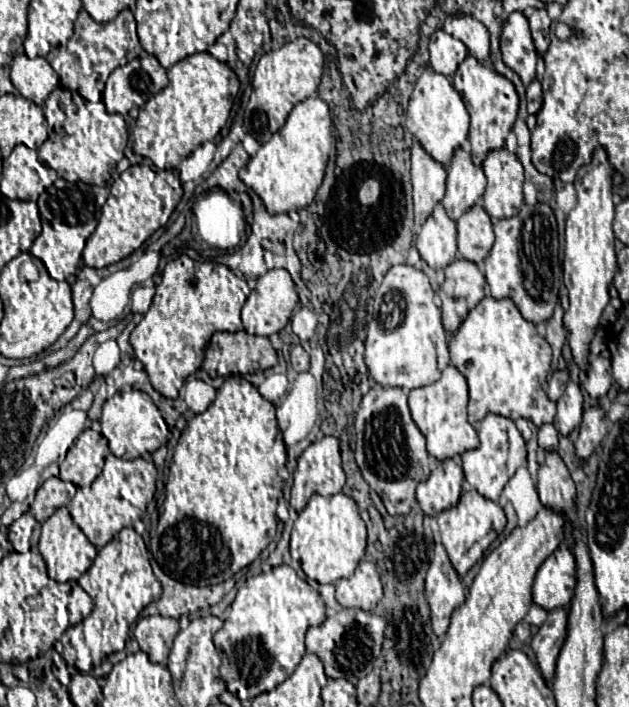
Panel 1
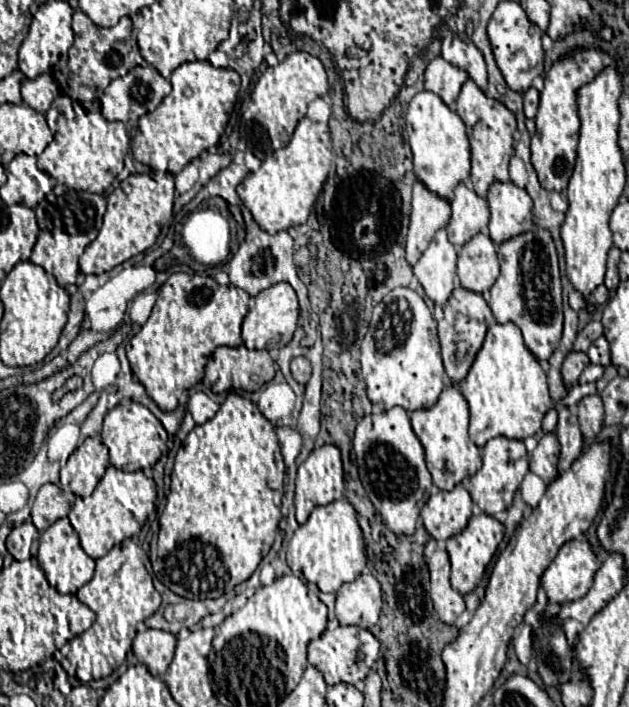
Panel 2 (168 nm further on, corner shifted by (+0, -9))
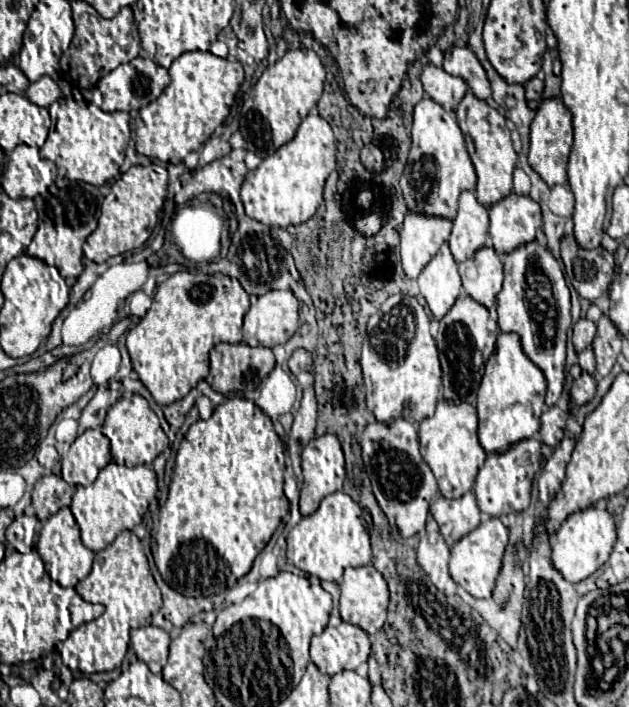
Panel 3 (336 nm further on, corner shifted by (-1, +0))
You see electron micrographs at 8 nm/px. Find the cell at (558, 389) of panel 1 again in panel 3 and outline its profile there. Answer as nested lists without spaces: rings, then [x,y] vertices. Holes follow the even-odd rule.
[[[580,319],[576,325],[574,325],[574,335],[572,335],[572,343],[574,343],[574,349],[576,353],[582,353],[594,339],[596,335],[596,325],[588,319]]]

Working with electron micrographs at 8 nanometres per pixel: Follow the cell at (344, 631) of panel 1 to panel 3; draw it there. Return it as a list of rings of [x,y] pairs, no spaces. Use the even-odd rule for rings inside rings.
[[[340,623],[338,627],[328,625],[320,635],[312,637],[310,643],[310,657],[316,663],[316,667],[326,673],[326,675],[336,675],[344,669],[356,669],[360,663],[364,663],[370,655],[370,639],[368,633],[364,633],[364,629],[360,629],[358,625],[348,625],[348,623]]]

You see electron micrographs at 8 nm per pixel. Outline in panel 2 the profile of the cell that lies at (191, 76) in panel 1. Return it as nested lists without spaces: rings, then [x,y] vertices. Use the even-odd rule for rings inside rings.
[[[195,60],[181,64],[171,74],[171,94],[143,118],[139,118],[137,136],[131,143],[135,160],[153,170],[177,174],[203,150],[215,146],[229,122],[237,92],[241,86],[239,74],[231,68],[215,68],[211,62]]]

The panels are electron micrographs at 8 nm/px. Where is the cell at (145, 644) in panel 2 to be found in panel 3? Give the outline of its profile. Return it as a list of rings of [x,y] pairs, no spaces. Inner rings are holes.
[[[146,625],[146,627],[138,627],[138,629],[132,629],[130,633],[132,637],[132,649],[129,649],[127,658],[134,658],[133,662],[138,659],[142,659],[152,673],[160,673],[162,667],[166,665],[168,661],[168,645],[170,645],[170,635],[160,629],[160,627],[154,627],[154,625]]]

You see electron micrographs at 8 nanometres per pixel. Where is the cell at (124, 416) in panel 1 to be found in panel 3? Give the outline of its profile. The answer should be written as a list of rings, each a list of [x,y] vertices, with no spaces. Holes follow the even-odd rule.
[[[132,395],[130,399],[124,399],[124,397],[118,399],[108,409],[102,433],[110,439],[112,460],[126,467],[150,465],[168,447],[168,437],[160,427],[158,415],[150,409],[148,401],[140,395]]]

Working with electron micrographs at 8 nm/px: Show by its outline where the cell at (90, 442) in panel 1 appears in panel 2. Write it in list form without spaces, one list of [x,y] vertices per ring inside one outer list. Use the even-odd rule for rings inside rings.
[[[91,436],[69,456],[66,465],[60,469],[60,487],[83,498],[91,496],[107,466],[107,446],[101,442],[99,436]]]

